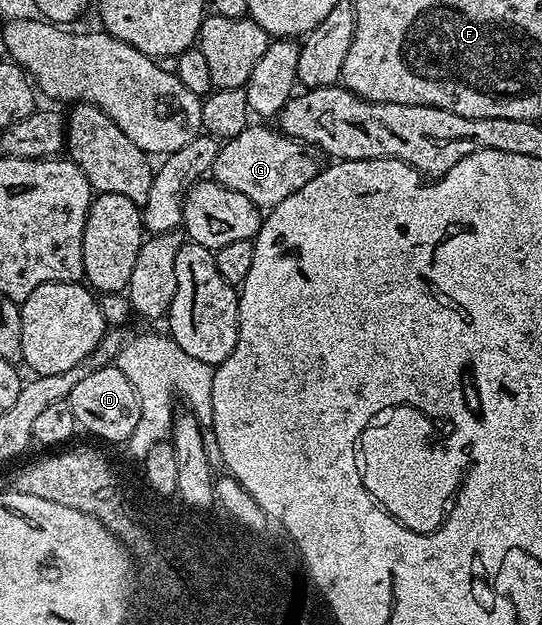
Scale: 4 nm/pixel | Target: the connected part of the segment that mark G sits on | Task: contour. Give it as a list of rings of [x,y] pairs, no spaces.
[[[250,124],[238,132],[238,136],[227,139],[218,156],[214,156],[210,178],[230,188],[230,192],[242,192],[255,206],[271,208],[282,204],[286,196],[294,196],[298,188],[310,184],[310,180],[320,174],[322,155],[317,146],[289,138],[275,129],[267,130],[264,126],[267,125]]]

